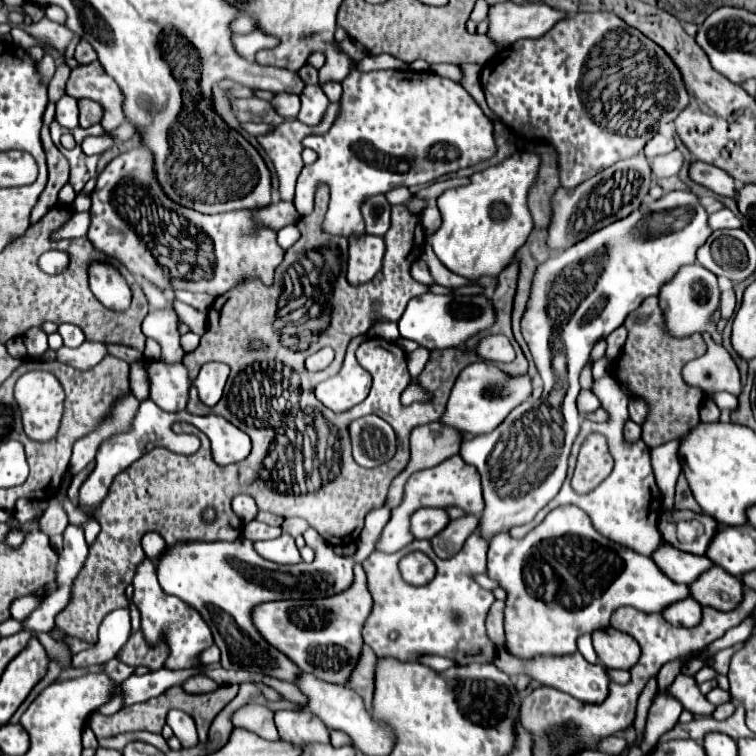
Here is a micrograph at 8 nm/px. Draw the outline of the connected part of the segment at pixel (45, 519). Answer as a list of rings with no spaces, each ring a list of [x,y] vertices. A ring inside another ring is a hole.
[[[56,497],[51,498],[49,503],[49,507],[47,507],[47,511],[41,515],[41,519],[39,519],[39,529],[45,533],[45,535],[49,535],[49,537],[53,537],[53,535],[59,535],[59,533],[63,533],[65,531],[65,527],[69,525],[69,521],[67,521],[67,515],[65,515],[65,511],[56,499]]]

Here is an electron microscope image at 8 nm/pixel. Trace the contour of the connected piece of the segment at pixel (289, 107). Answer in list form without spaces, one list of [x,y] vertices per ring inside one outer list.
[[[281,93],[281,95],[277,95],[277,97],[275,97],[271,103],[275,105],[275,109],[277,109],[279,113],[299,113],[299,109],[301,109],[299,95]]]

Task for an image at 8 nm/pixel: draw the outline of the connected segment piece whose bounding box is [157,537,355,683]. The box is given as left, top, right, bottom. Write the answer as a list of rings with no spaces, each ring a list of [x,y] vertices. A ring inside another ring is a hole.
[[[239,537],[233,543],[217,541],[217,543],[205,543],[205,541],[183,541],[177,545],[167,547],[159,561],[157,561],[157,575],[161,589],[169,595],[175,595],[189,603],[209,625],[215,645],[223,651],[223,659],[229,663],[229,669],[245,669],[245,671],[261,671],[265,675],[283,679],[283,681],[295,681],[299,675],[297,665],[289,657],[285,657],[281,651],[273,649],[253,627],[251,623],[251,609],[263,601],[275,601],[275,599],[315,599],[315,597],[329,597],[343,593],[353,583],[353,559],[341,557],[333,551],[333,545],[325,543],[323,539],[313,539],[315,549],[315,561],[313,563],[297,563],[297,565],[279,565],[273,561],[265,561],[257,551],[253,549],[253,541]]]

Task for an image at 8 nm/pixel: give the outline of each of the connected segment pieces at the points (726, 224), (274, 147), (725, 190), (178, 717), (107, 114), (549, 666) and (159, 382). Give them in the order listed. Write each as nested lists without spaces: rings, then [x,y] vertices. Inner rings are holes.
[[[723,207],[721,211],[709,215],[709,227],[713,231],[717,231],[717,229],[735,229],[735,227],[741,227],[741,221],[729,209]]]
[[[331,103],[319,127],[307,127],[301,121],[295,119],[295,121],[281,123],[269,135],[257,137],[259,143],[263,145],[263,149],[267,151],[267,155],[271,157],[275,169],[277,169],[281,199],[293,201],[295,181],[297,181],[297,175],[303,169],[303,161],[301,161],[301,139],[307,137],[309,133],[325,133],[333,125],[337,113],[339,113],[339,103]]]
[[[693,161],[689,167],[689,179],[699,185],[705,185],[707,189],[715,191],[717,195],[725,195],[725,197],[737,195],[737,187],[735,187],[733,177],[729,177],[725,171],[721,171],[719,167],[713,167],[709,163]]]
[[[169,711],[167,725],[173,729],[175,737],[181,741],[183,747],[193,747],[193,745],[199,743],[197,731],[195,731],[195,723],[193,723],[193,719],[187,713],[183,713],[183,711]]]
[[[99,61],[79,65],[71,71],[67,81],[67,95],[97,99],[103,107],[101,125],[105,131],[111,131],[123,123],[123,95],[117,83],[103,71]]]
[[[497,651],[497,661],[493,661],[493,665],[497,665],[497,669],[501,669],[503,673],[509,673],[509,677],[515,675],[527,675],[533,681],[559,689],[563,693],[569,693],[571,697],[583,701],[583,703],[601,703],[605,701],[607,693],[609,693],[609,677],[603,665],[591,665],[587,663],[581,653],[571,653],[569,657],[533,657],[533,661],[523,661],[513,657],[511,653],[505,651]]]
[[[145,361],[139,363],[147,371],[151,401],[157,403],[163,411],[183,411],[189,401],[189,387],[191,379],[183,363],[165,365],[163,361]]]

